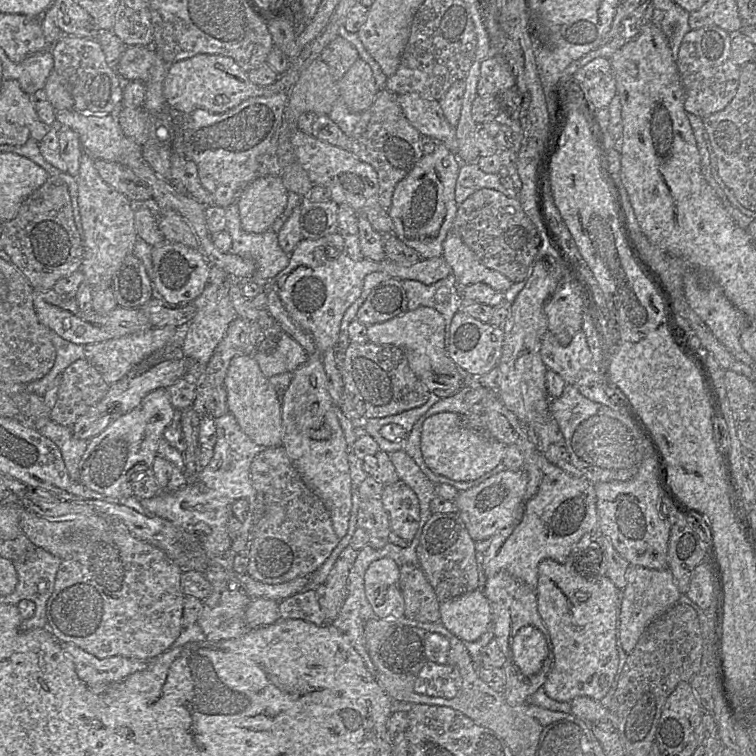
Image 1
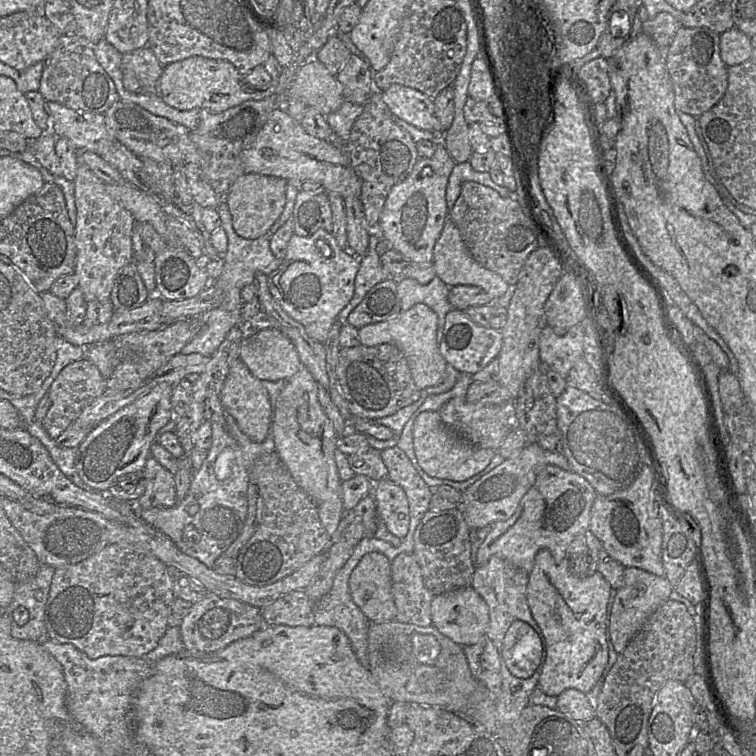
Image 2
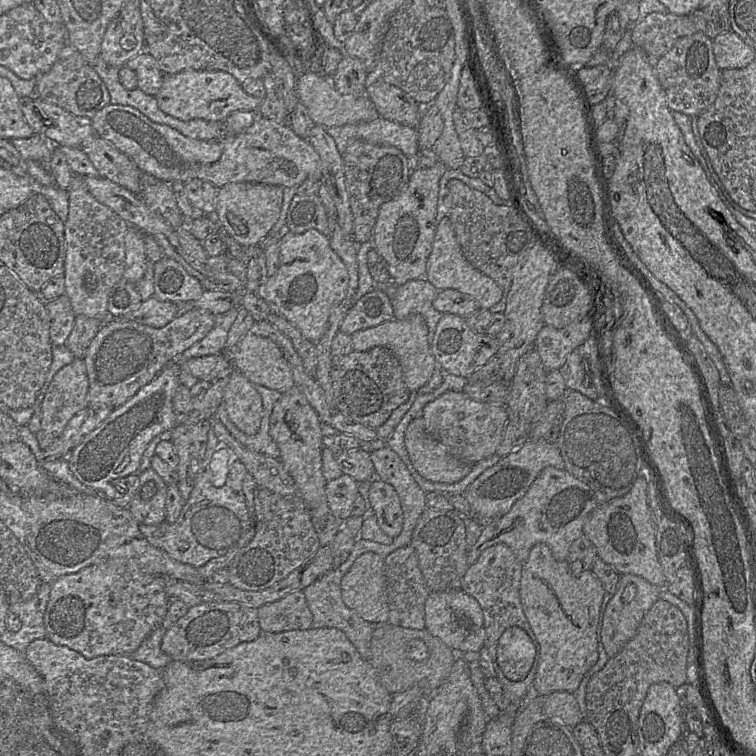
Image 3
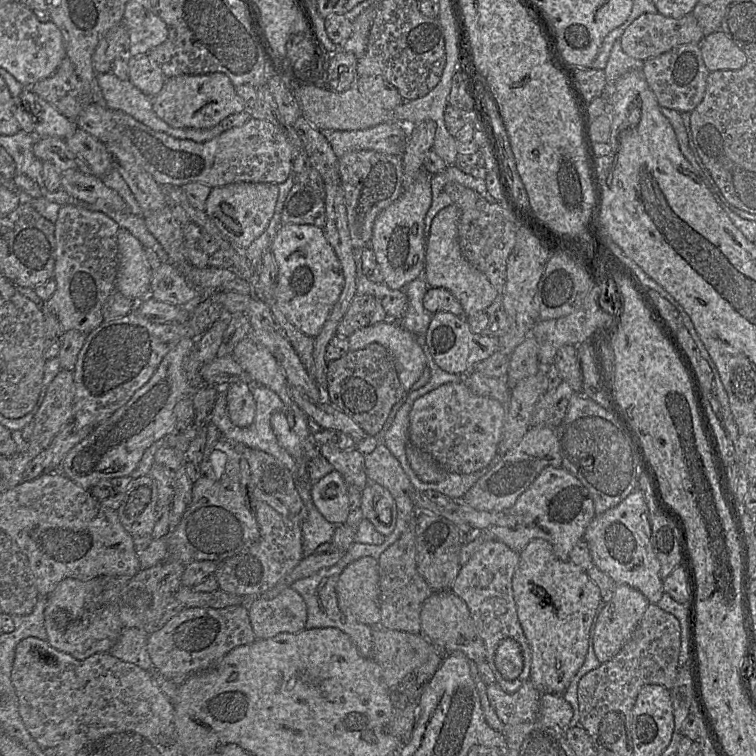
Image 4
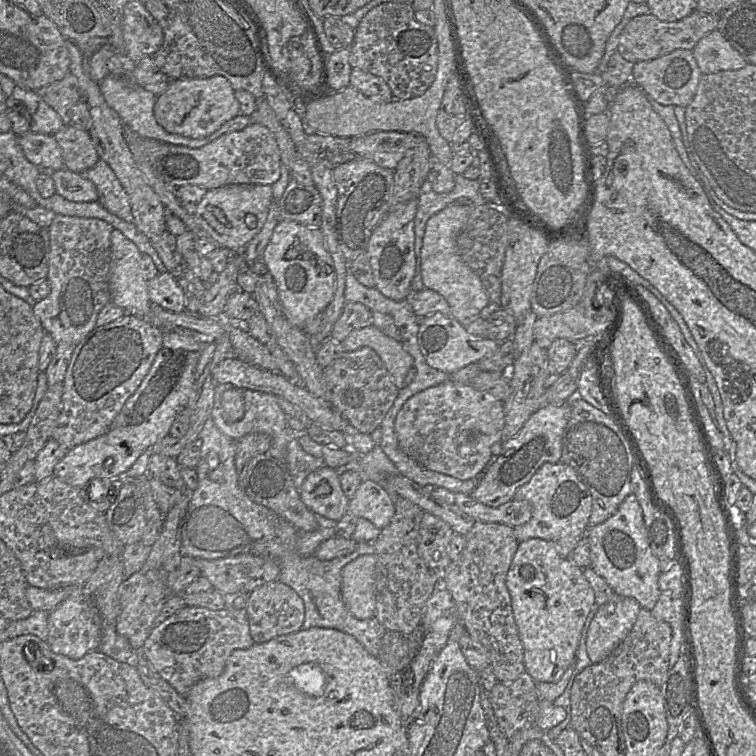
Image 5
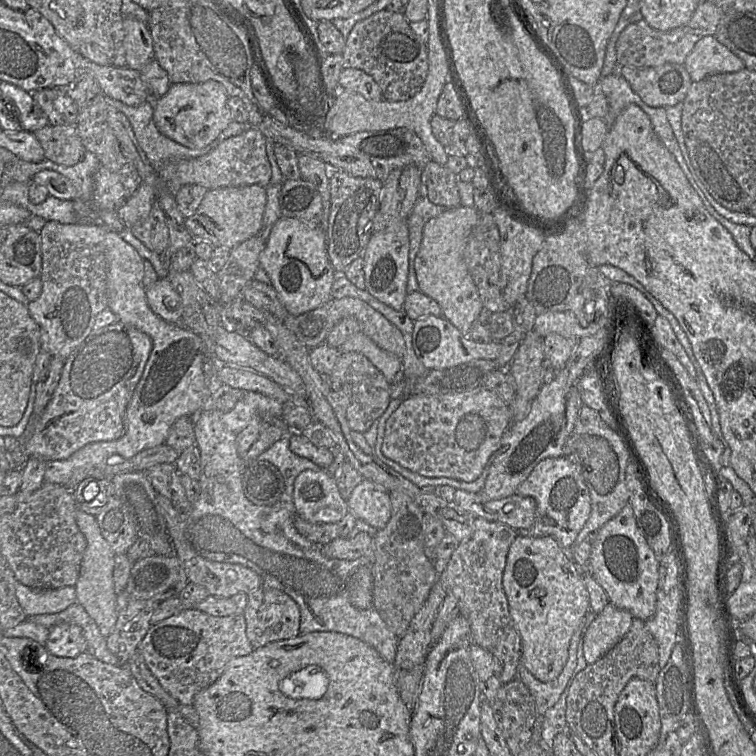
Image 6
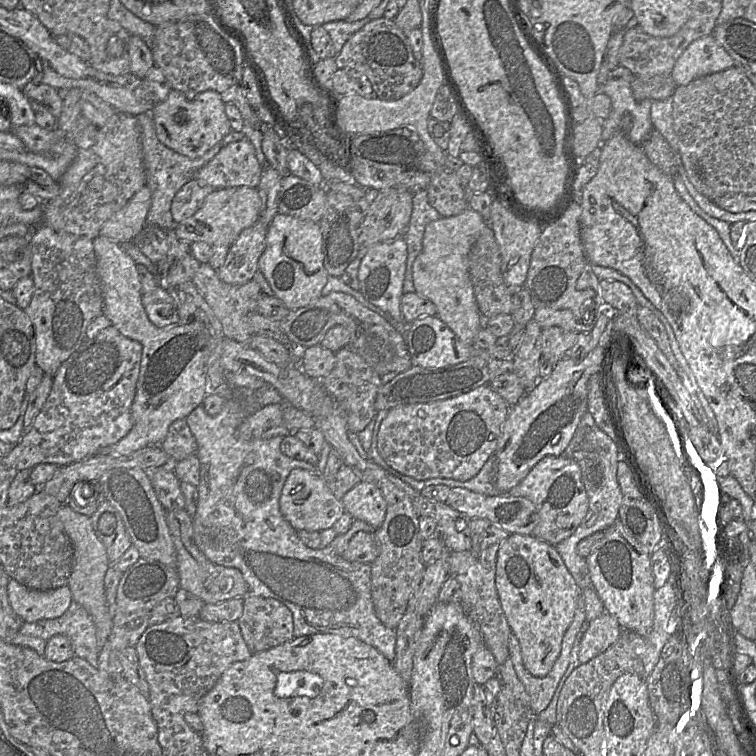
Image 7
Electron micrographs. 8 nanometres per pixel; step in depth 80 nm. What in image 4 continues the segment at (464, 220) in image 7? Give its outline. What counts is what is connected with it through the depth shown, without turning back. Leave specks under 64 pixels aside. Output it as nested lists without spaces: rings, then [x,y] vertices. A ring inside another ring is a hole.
[[[452,203],[433,218],[425,247],[424,280],[430,288],[450,291],[460,302],[464,316],[485,312],[498,296],[486,275],[472,266],[462,255],[458,240],[459,208]]]

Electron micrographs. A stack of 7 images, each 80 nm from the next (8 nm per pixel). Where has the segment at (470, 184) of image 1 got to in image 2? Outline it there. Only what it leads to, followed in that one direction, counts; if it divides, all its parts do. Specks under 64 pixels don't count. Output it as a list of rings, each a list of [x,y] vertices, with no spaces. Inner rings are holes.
[[[468,163],[455,164],[448,178],[446,187],[446,204],[450,211],[457,200],[464,182],[475,182],[495,190],[502,198],[514,198],[507,188],[495,184],[488,172],[475,171]]]

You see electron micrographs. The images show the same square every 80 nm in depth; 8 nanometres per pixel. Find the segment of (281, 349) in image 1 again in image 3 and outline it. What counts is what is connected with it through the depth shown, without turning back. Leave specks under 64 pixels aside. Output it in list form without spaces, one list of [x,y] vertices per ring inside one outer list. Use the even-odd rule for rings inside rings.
[[[247,333],[233,349],[233,365],[254,386],[261,385],[281,394],[294,386],[287,360],[268,338]]]

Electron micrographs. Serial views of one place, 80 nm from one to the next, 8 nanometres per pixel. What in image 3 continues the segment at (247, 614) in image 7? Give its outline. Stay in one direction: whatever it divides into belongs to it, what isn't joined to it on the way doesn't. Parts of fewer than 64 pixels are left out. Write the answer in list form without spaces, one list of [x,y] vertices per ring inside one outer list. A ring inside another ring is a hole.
[[[303,591],[289,593],[283,598],[257,609],[262,632],[280,633],[311,628],[312,613]]]

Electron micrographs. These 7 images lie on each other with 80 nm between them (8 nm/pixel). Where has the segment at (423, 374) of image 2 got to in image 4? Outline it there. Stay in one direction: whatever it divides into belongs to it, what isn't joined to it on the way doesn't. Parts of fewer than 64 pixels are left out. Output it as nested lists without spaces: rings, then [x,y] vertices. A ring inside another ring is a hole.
[[[385,321],[355,331],[349,338],[349,351],[362,350],[371,344],[383,346],[392,356],[401,385],[406,393],[427,367],[423,348],[415,336],[398,323]]]

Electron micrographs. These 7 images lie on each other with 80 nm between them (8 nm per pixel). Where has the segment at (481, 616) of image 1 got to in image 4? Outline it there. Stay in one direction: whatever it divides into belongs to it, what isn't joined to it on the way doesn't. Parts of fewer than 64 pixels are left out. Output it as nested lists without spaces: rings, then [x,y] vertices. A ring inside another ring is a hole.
[[[451,590],[432,591],[421,610],[422,635],[447,652],[461,651],[475,663],[486,660],[485,644],[478,635],[467,604]]]

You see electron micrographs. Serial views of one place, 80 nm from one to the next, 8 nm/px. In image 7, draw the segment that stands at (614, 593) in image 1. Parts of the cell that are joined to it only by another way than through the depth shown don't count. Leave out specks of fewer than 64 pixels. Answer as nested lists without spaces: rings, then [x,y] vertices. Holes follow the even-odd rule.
[[[510,534],[500,545],[496,560],[495,584],[512,634],[519,642],[524,667],[534,677],[545,677],[560,655],[563,637],[573,621],[582,591],[554,545],[533,535],[521,534]]]

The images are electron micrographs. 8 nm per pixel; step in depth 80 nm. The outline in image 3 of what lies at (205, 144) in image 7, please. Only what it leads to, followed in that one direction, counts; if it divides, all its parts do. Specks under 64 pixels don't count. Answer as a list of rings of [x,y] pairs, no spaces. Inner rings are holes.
[[[184,70],[164,75],[163,83],[155,95],[160,110],[179,120],[203,119],[223,121],[236,111],[257,111],[261,98],[247,94],[231,74],[220,71]]]

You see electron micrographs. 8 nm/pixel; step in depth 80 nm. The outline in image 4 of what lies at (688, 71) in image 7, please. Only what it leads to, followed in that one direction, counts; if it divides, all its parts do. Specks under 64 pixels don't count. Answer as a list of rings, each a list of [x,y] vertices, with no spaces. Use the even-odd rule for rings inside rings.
[[[721,31],[703,37],[699,45],[709,72],[739,70],[749,61],[746,54]]]

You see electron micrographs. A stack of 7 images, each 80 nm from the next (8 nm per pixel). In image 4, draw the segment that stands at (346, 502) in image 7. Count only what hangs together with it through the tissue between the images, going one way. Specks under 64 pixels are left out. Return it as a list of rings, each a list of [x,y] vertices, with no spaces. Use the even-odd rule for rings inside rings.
[[[369,481],[361,492],[360,507],[350,511],[345,524],[357,531],[359,522],[366,518],[386,537],[394,531],[397,517],[396,502],[390,492],[380,484]]]

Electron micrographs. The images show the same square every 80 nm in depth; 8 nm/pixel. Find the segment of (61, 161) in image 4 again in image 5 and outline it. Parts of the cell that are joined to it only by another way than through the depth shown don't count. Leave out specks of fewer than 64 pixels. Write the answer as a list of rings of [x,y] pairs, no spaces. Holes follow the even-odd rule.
[[[27,132],[18,136],[25,157],[45,171],[64,168],[61,149],[53,135]]]

